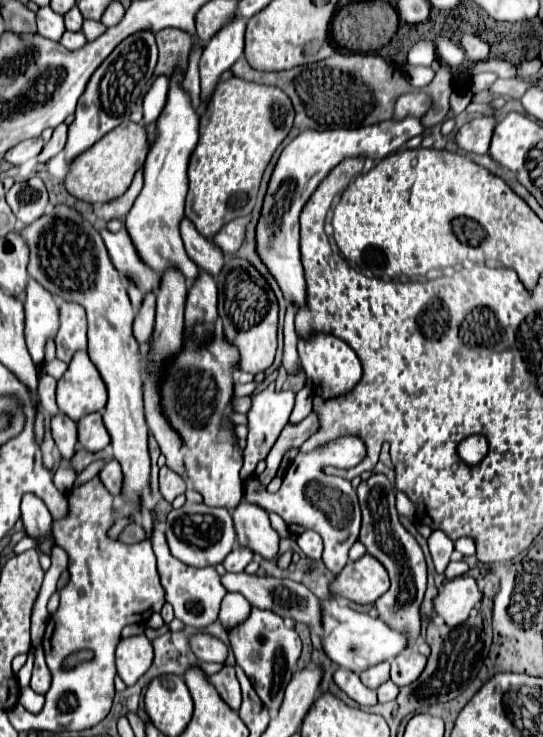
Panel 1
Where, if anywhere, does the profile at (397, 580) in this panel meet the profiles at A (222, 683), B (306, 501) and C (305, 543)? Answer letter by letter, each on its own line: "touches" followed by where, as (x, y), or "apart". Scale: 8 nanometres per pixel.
A: apart
B: touches (360, 514)
C: apart

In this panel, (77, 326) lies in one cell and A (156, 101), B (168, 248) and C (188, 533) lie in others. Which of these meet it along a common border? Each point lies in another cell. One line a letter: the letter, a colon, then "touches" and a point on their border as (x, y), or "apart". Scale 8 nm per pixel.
A: apart
B: apart
C: apart

